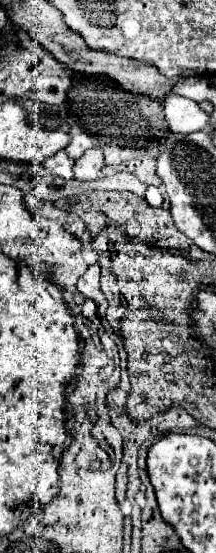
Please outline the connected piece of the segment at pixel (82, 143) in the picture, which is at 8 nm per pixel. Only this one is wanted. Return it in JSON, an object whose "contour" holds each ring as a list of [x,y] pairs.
{"contour":[[[71,127],[71,143],[69,147],[65,149],[65,153],[71,157],[71,159],[79,159],[87,149],[95,147],[95,137],[93,135],[87,135],[81,127]]]}

